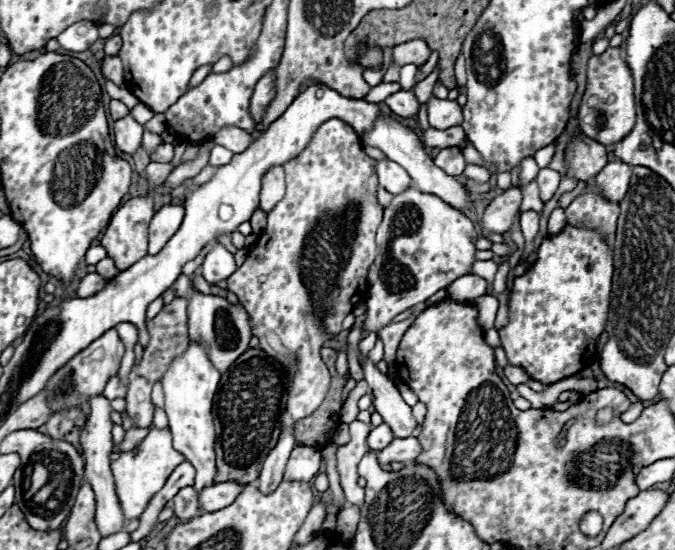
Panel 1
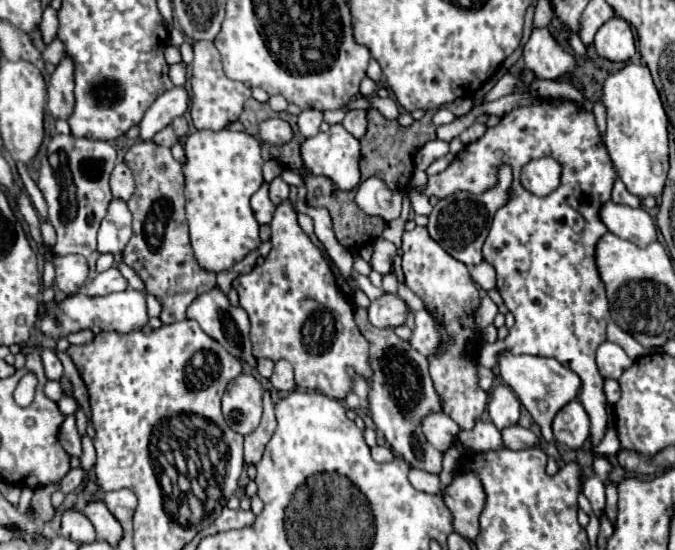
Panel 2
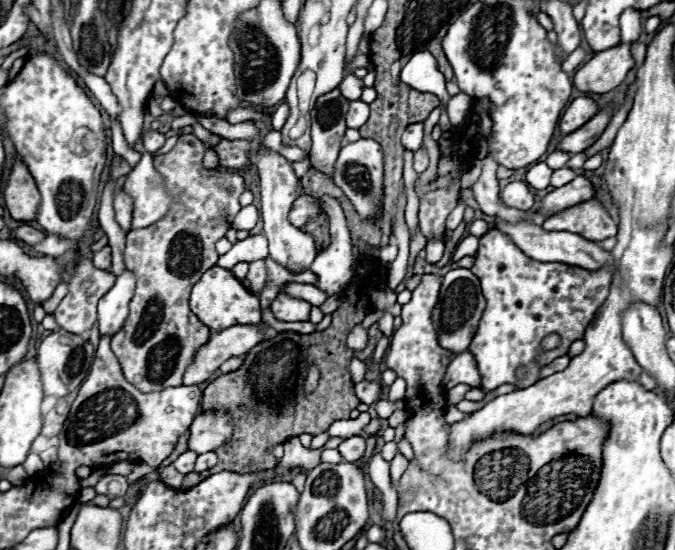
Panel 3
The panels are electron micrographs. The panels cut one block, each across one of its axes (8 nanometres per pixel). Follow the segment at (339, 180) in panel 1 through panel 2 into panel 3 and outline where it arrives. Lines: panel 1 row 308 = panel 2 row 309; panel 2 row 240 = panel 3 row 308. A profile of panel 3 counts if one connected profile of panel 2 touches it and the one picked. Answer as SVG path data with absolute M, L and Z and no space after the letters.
M280 292L276 300L272 302L272 312L282 322L306 322L310 318L310 302L304 302L300 298L292 298L286 292Z

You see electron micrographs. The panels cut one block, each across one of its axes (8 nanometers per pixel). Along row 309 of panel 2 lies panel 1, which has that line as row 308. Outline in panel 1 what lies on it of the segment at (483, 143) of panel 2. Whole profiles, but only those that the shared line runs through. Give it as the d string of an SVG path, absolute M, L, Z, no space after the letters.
M566 224L558 234L548 234L538 250L538 258L536 262L522 274L522 276L516 276L514 278L514 288L510 292L510 302L508 302L508 324L498 330L500 334L500 342L506 350L506 358L512 366L522 366L534 380L540 380L544 384L554 384L566 376L572 376L584 368L588 368L592 362L594 362L594 356L596 356L596 340L598 336L604 332L604 326L606 326L606 320L608 320L608 306L610 306L610 290L612 290L612 248L610 244L606 242L606 238L598 232L598 230L588 230L588 228L576 228L576 226L570 226Z

